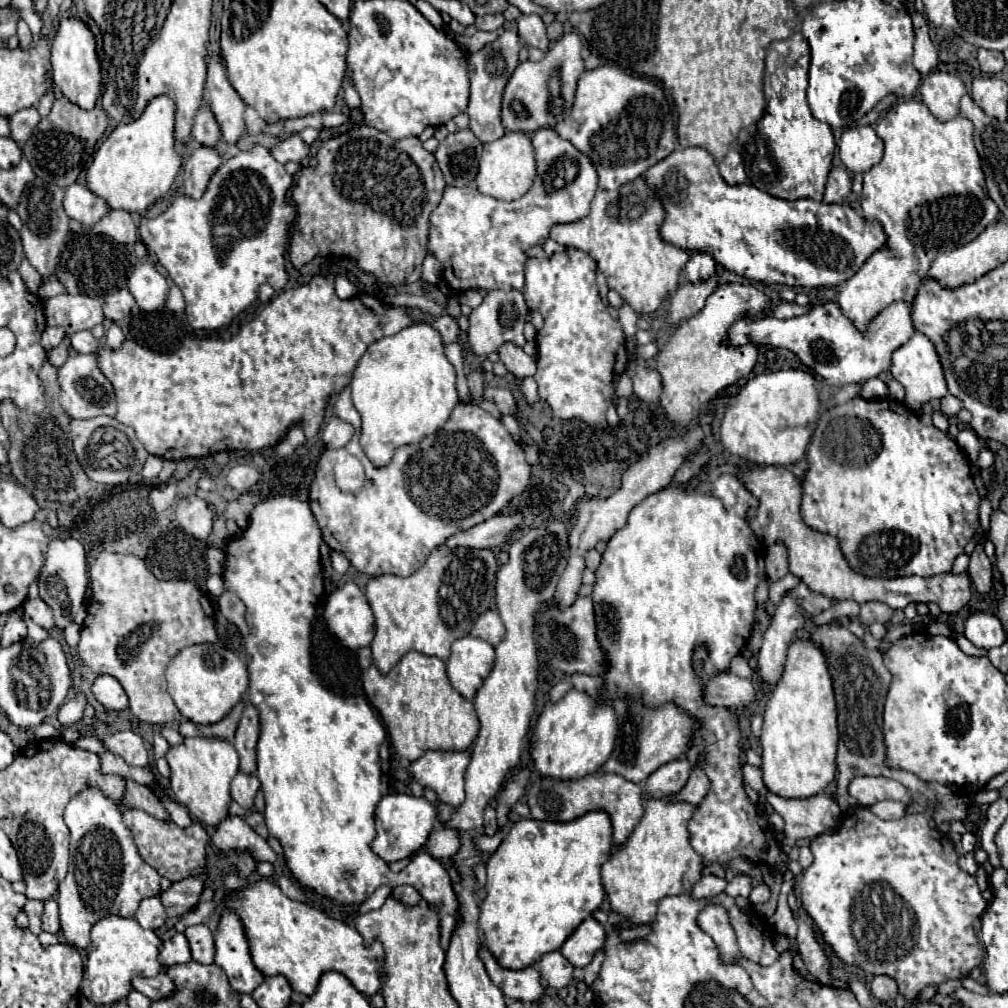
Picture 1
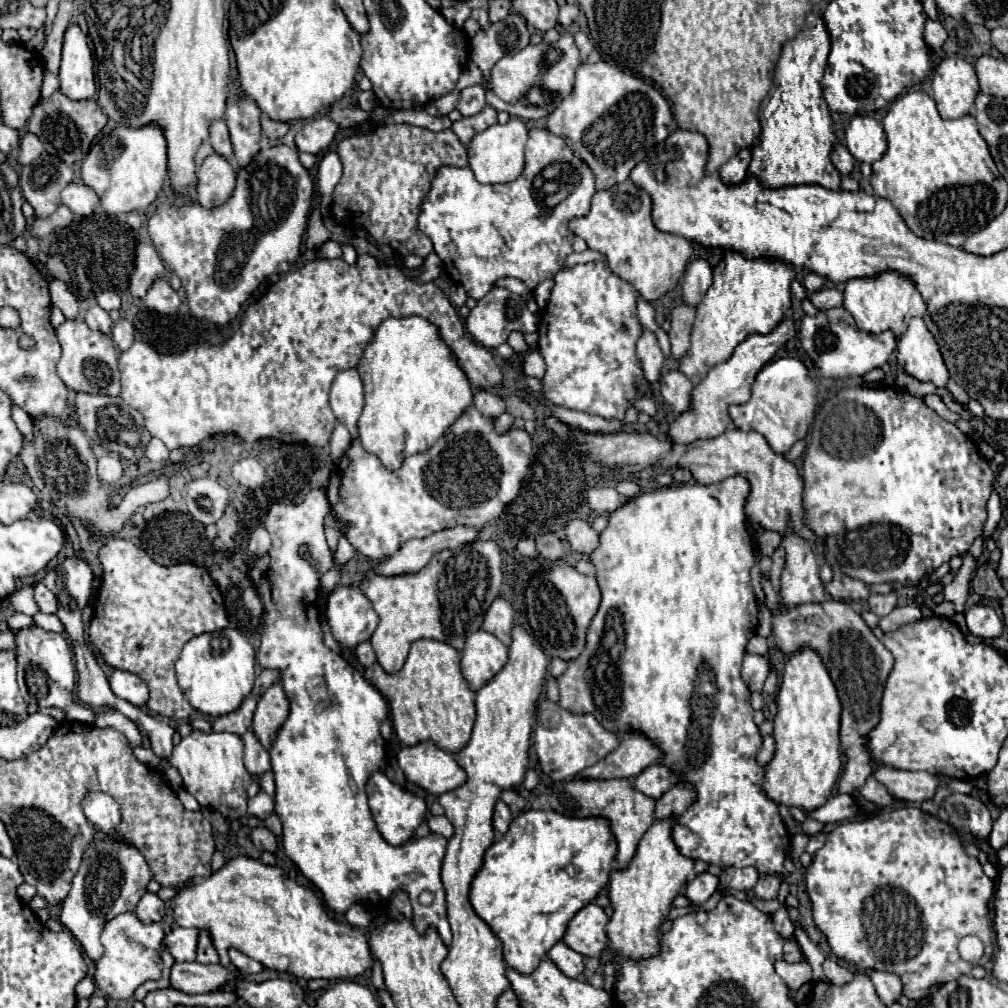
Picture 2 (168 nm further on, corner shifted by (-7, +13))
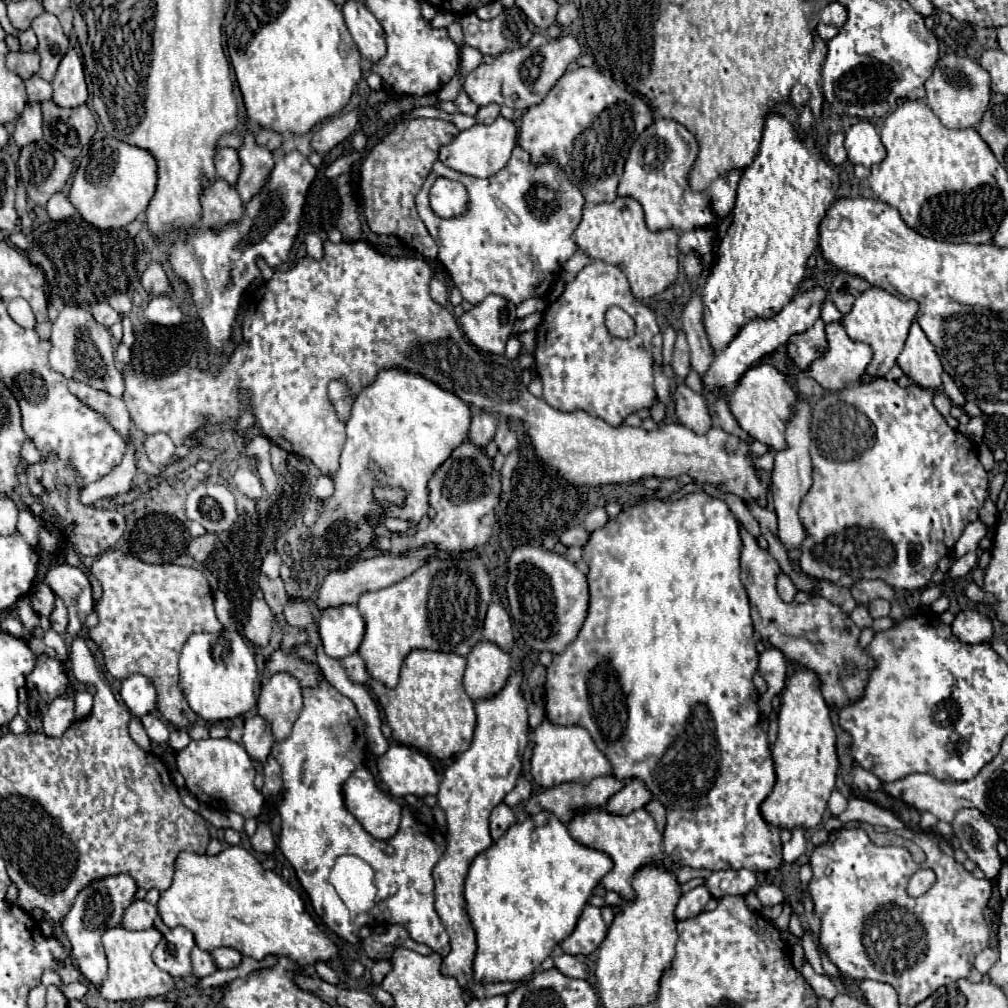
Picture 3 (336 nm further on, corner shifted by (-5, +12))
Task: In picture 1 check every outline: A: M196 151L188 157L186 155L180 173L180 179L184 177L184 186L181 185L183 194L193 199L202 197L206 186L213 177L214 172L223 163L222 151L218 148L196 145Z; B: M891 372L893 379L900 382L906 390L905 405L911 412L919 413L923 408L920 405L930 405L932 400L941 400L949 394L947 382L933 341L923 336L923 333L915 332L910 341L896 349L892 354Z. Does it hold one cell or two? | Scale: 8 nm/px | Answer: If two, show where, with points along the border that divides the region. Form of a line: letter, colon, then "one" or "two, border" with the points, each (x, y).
A: one
B: one

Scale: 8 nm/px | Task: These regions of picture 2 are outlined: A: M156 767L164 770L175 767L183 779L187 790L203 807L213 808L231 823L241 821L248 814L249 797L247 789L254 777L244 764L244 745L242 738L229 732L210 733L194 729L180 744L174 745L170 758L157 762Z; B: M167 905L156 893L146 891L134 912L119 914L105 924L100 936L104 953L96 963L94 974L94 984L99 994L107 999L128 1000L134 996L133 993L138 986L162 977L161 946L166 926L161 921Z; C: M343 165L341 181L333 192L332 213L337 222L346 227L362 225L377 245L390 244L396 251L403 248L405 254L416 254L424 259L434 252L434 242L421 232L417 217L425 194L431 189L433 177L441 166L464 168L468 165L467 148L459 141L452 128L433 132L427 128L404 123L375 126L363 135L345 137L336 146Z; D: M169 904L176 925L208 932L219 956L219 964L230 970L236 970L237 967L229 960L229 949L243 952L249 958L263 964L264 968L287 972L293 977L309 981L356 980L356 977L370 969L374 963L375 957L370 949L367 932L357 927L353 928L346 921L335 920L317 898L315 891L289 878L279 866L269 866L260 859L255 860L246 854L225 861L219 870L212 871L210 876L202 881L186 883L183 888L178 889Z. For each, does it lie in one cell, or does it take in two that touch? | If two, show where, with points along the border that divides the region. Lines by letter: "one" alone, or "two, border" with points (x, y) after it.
A: one
B: two, border (133, 913), (144, 923), (160, 923)
C: one
D: one

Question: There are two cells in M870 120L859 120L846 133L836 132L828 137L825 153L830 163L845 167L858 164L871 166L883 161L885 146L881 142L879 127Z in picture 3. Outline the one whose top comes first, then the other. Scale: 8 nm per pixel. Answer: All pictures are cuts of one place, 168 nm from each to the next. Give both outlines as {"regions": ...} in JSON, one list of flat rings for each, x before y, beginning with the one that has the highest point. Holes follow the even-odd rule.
{"regions":[[[859,120,844,134,844,147,851,167,860,164,871,168,886,156,879,127,875,129,873,125,873,121]],[[836,132,830,134,828,137,828,145,826,145,825,153,830,160,830,163,835,166,841,165,842,167,845,167,848,163,847,151,844,147,844,134,845,133,842,132]]]}

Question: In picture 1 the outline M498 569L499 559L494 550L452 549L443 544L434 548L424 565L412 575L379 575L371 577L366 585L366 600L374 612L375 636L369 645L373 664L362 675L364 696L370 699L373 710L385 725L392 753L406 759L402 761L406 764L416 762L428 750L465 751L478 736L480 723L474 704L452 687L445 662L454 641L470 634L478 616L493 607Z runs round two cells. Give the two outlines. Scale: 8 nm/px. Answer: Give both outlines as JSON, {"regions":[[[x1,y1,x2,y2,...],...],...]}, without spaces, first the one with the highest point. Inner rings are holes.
{"regions":[[[443,544,412,575,371,577,364,592,375,618,375,636,369,645,375,667,389,673,412,650,446,662,454,641,470,634,478,616,493,607,498,569,494,550,452,549]],[[408,651,389,673,382,673,372,664,363,670,364,696,374,705,377,716,385,725,392,753,406,759,404,763,416,762,428,750,465,751,471,748,478,736,480,723,473,702,464,699,448,680,445,661,438,657,423,655,419,651]]]}

